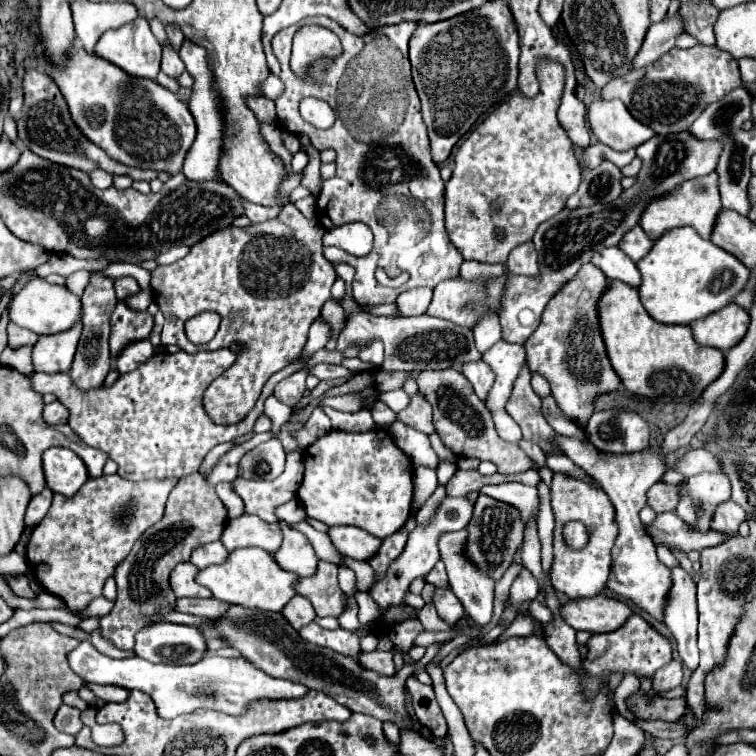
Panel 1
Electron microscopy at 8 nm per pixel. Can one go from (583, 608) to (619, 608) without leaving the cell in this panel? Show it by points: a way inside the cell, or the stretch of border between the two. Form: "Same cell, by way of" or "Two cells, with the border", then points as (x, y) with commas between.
Same cell, by way of (601, 609)

